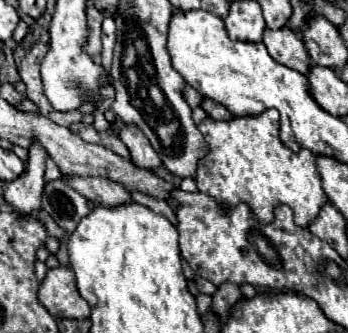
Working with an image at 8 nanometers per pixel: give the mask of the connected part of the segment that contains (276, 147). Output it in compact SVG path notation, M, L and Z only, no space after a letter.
M269 108L257 116L237 116L225 122L205 118L199 124L199 130L209 150L197 162L195 182L199 192L213 196L223 206L245 202L261 222L271 222L273 208L277 204L287 204L295 212L295 224L305 228L327 202L321 178L313 164L313 152L293 152L281 142L277 110Z

